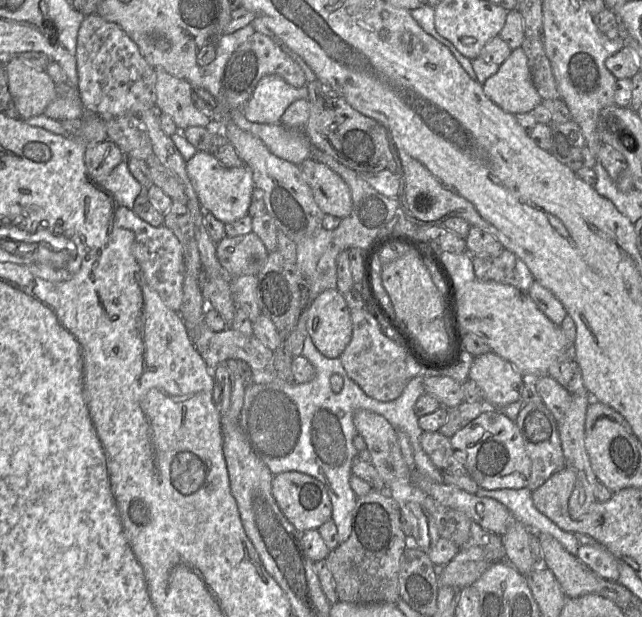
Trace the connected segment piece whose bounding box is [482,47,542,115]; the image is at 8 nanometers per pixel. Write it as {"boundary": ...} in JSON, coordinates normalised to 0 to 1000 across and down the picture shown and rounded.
{"boundary":[[[813,76],[798,81],[776,115],[751,136],[751,143],[769,169],[798,186],[827,182],[844,167]]]}

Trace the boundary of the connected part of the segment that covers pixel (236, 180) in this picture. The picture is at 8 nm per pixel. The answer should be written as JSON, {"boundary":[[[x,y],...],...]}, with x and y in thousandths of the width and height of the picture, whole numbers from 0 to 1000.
{"boundary":[[[307,245],[290,263],[290,276],[318,344],[330,345],[349,363],[369,358],[386,348],[397,305],[393,277],[386,269],[352,272],[329,248]]]}

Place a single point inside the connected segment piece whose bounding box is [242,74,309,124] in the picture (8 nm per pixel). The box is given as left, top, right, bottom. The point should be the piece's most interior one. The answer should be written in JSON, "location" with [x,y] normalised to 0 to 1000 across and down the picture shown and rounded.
{"location":[424,154]}

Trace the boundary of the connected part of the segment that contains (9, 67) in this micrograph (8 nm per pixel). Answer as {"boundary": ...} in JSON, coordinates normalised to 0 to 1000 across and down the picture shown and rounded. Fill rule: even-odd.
{"boundary":[[[9,92],[8,112],[16,154],[30,182],[30,191],[42,194],[55,188],[65,186],[73,172],[90,156],[87,151],[87,136],[72,118],[55,112],[34,99],[30,92]]]}

